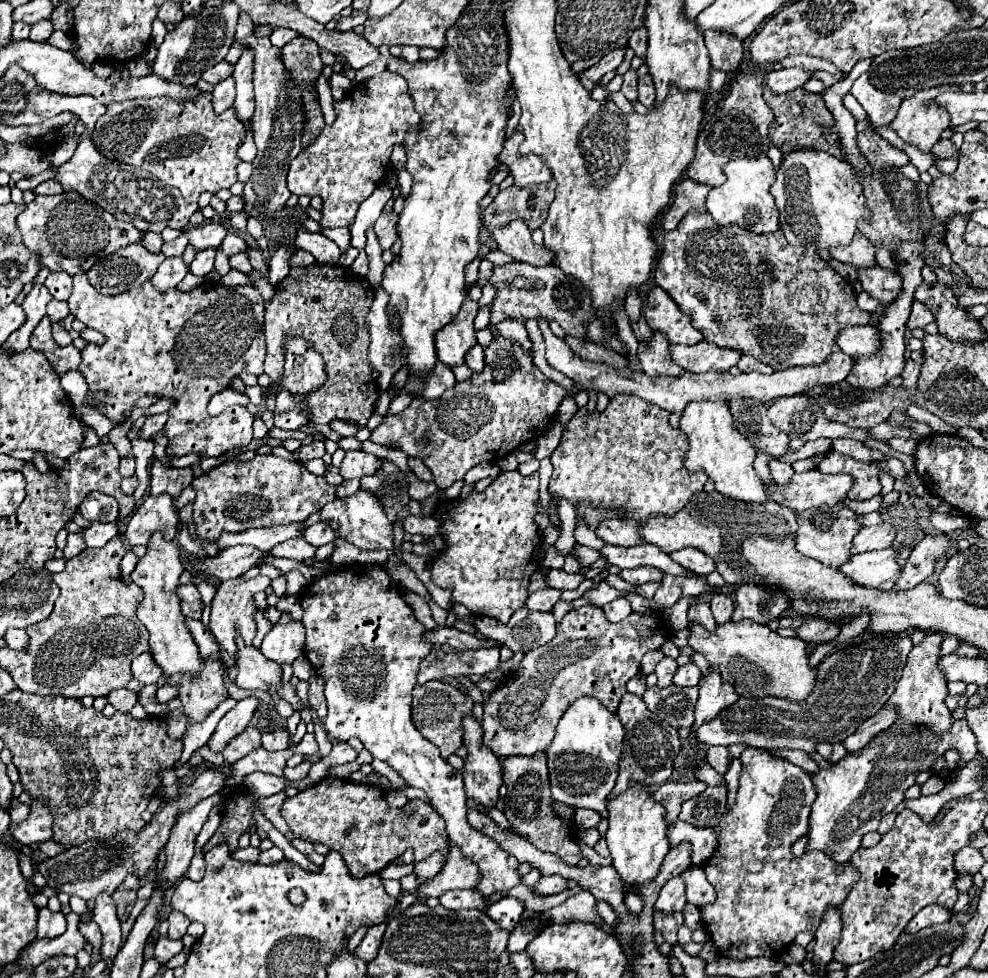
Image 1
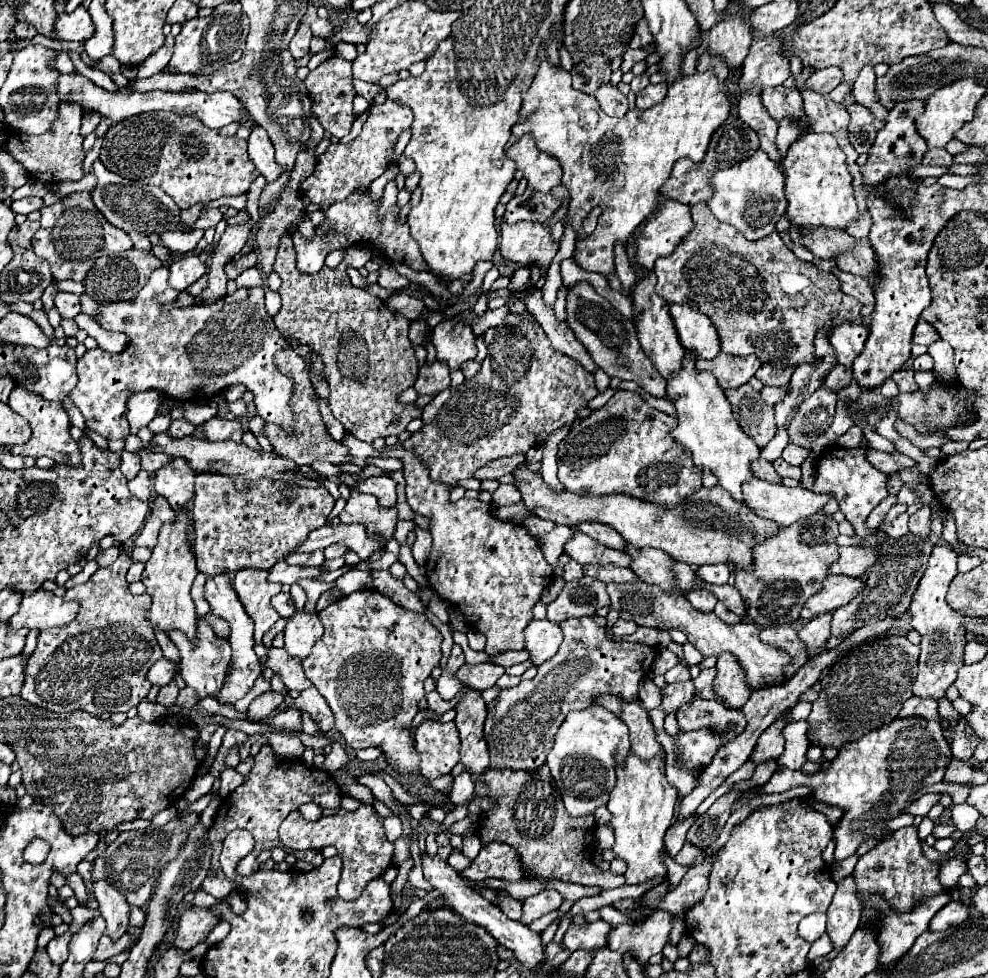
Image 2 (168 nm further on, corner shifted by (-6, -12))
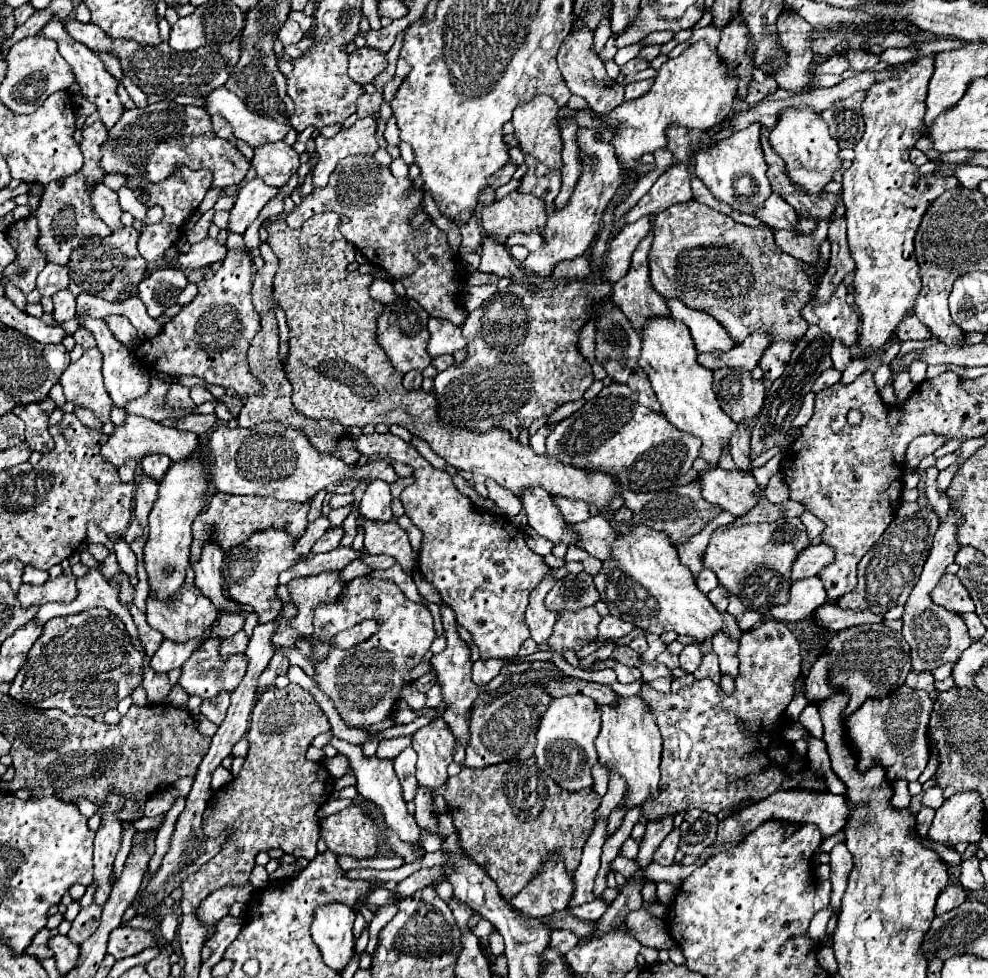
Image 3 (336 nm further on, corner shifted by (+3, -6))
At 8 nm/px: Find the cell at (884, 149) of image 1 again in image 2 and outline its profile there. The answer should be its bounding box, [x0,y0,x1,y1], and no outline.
[847,104,885,154]

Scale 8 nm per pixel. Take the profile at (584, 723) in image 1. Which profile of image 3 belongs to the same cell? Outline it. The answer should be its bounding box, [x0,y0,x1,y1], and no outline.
[534,696,600,790]

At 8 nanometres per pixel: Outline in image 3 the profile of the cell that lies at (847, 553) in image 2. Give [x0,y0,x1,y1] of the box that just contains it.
[792,544,834,578]

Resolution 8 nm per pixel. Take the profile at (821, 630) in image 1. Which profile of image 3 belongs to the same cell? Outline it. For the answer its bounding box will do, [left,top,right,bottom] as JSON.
[836,508,938,614]

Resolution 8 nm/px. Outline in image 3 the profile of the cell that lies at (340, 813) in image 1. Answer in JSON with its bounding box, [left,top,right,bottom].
[320,804,380,860]

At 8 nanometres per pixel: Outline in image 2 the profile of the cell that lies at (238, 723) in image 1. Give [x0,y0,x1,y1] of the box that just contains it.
[249,690,283,718]

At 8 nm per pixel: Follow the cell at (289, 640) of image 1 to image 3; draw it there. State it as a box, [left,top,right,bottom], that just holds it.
[288,572,342,636]

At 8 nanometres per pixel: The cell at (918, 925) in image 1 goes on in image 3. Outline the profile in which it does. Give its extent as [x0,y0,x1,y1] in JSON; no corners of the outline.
[934,884,966,916]

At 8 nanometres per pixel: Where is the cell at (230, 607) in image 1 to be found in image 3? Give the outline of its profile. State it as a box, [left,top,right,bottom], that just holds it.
[222,528,302,622]

